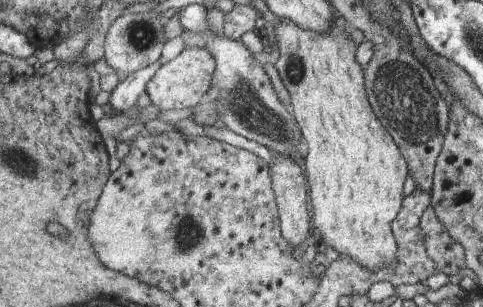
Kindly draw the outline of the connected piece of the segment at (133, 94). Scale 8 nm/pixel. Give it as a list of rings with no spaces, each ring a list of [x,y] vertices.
[[[153,63],[141,71],[123,76],[122,82],[110,93],[107,111],[114,113],[137,107],[139,97],[146,93],[147,84],[161,67],[161,63]]]

